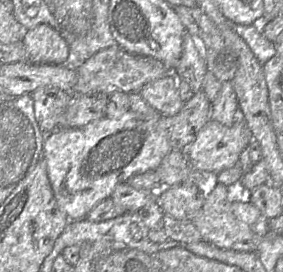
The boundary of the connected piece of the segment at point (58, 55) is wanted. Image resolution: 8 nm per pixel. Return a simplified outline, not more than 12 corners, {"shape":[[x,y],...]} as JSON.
{"shape":[[47,24],[28,29],[27,61],[65,65],[66,40]]}

